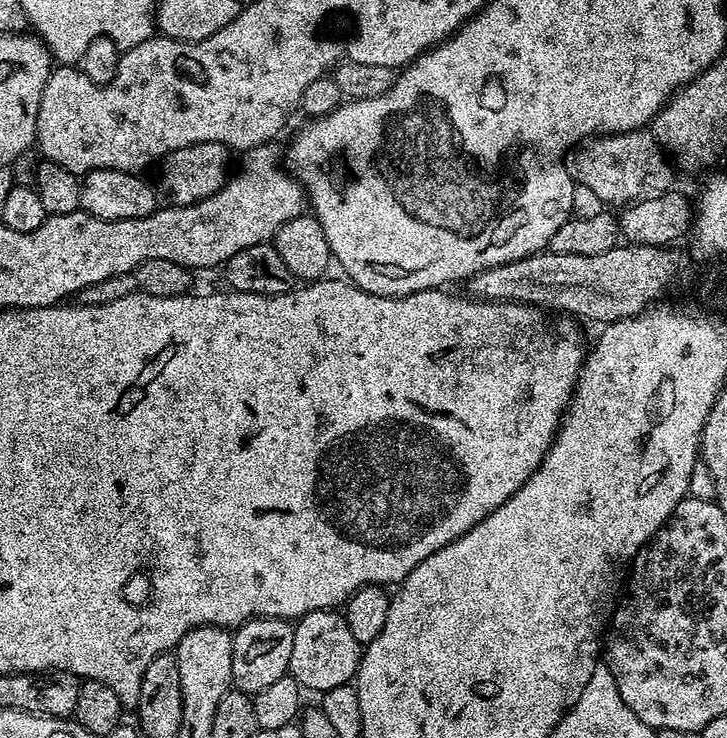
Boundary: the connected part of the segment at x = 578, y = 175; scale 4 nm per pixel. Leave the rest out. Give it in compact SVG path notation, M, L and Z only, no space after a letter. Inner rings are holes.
M648 130L591 137L583 141L570 156L571 179L576 184L590 186L590 190L598 194L605 206L627 206L669 191L673 187L671 167L669 157Z

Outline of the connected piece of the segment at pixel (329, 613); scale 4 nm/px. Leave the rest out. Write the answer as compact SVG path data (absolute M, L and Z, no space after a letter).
M314 610L299 617L294 624L294 651L290 653L289 673L301 686L323 694L343 684L351 685L360 665L362 645L354 638L346 618L336 610Z

